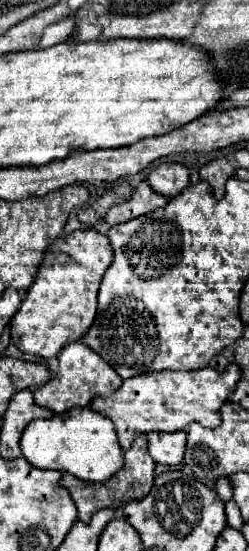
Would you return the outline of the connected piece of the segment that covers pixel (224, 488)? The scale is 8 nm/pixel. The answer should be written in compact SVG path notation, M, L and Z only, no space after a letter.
M218 478L218 480L214 482L214 490L216 490L216 494L218 494L218 498L220 498L222 502L232 500L232 486L230 486L230 482L228 482L226 478Z

